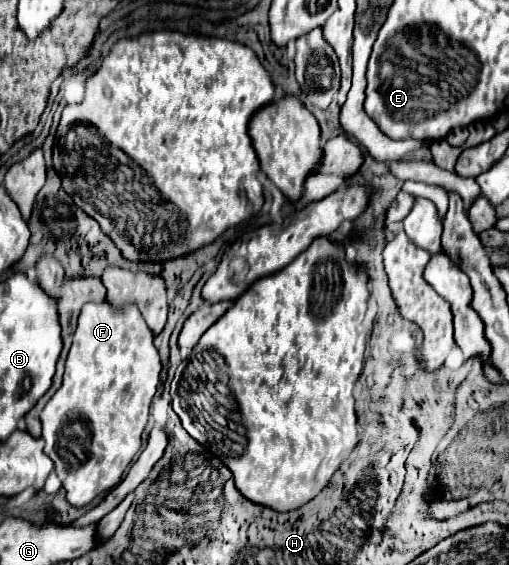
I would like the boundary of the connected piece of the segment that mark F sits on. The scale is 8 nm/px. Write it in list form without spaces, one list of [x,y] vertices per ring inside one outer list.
[[[103,300],[103,304],[85,304],[79,314],[73,346],[65,362],[63,384],[41,412],[45,454],[55,462],[57,474],[67,490],[67,500],[75,506],[85,506],[97,494],[113,488],[141,448],[141,434],[149,420],[149,406],[161,372],[153,338],[153,332],[149,332],[145,318],[135,304],[115,308]]]

